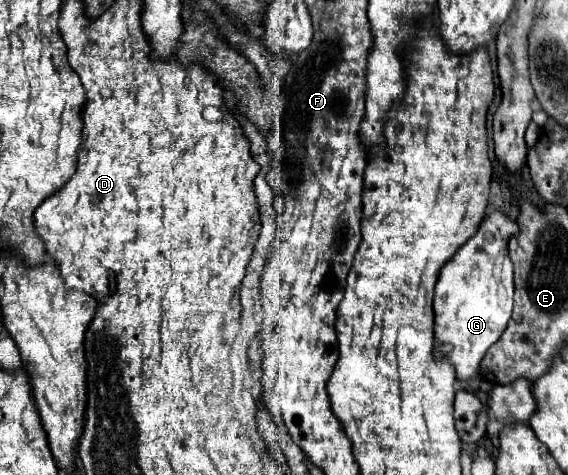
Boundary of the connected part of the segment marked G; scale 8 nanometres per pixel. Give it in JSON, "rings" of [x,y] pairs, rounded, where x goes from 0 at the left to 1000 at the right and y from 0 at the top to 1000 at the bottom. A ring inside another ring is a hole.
{"rings":[[[886,446],[861,451],[836,497],[829,497],[805,535],[780,560],[773,589],[766,598],[766,627],[762,627],[762,653],[766,653],[766,754],[769,758],[790,758],[798,766],[805,804],[819,808],[826,800],[836,800],[843,792],[847,758],[854,741],[882,712],[886,695],[893,691],[893,678],[903,657],[903,556],[893,539],[893,509],[900,497],[914,488],[914,476],[907,463],[900,463]],[[790,724],[790,741],[776,741],[773,733]]]}

